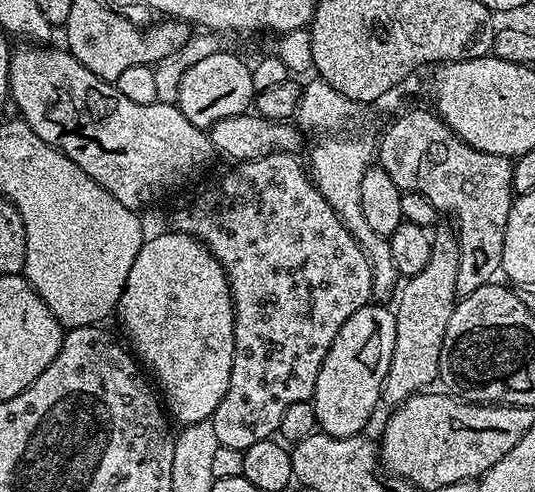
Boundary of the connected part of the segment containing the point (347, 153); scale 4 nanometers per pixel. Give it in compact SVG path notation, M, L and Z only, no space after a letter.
M317 77L311 79L310 84L302 87L302 100L298 102L296 123L303 132L319 131L320 134L326 135L310 151L309 166L312 168L314 184L320 189L328 205L332 205L336 217L340 217L340 221L364 249L372 269L373 294L393 296L399 286L400 276L396 264L392 262L389 238L376 233L376 229L368 226L360 206L360 181L364 181L364 173L371 167L372 156L376 151L375 140L365 139L357 129L362 123L363 108L348 97L336 93L336 89L332 89L332 85L328 85L324 80Z

